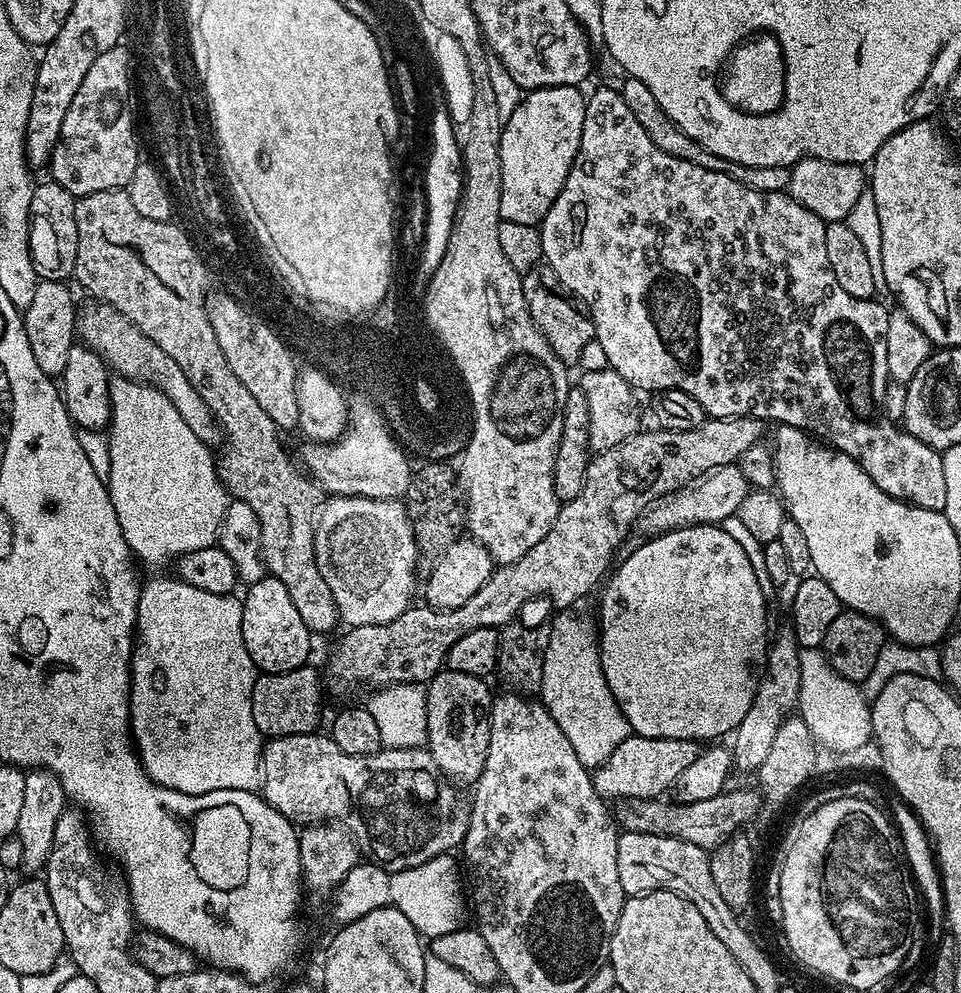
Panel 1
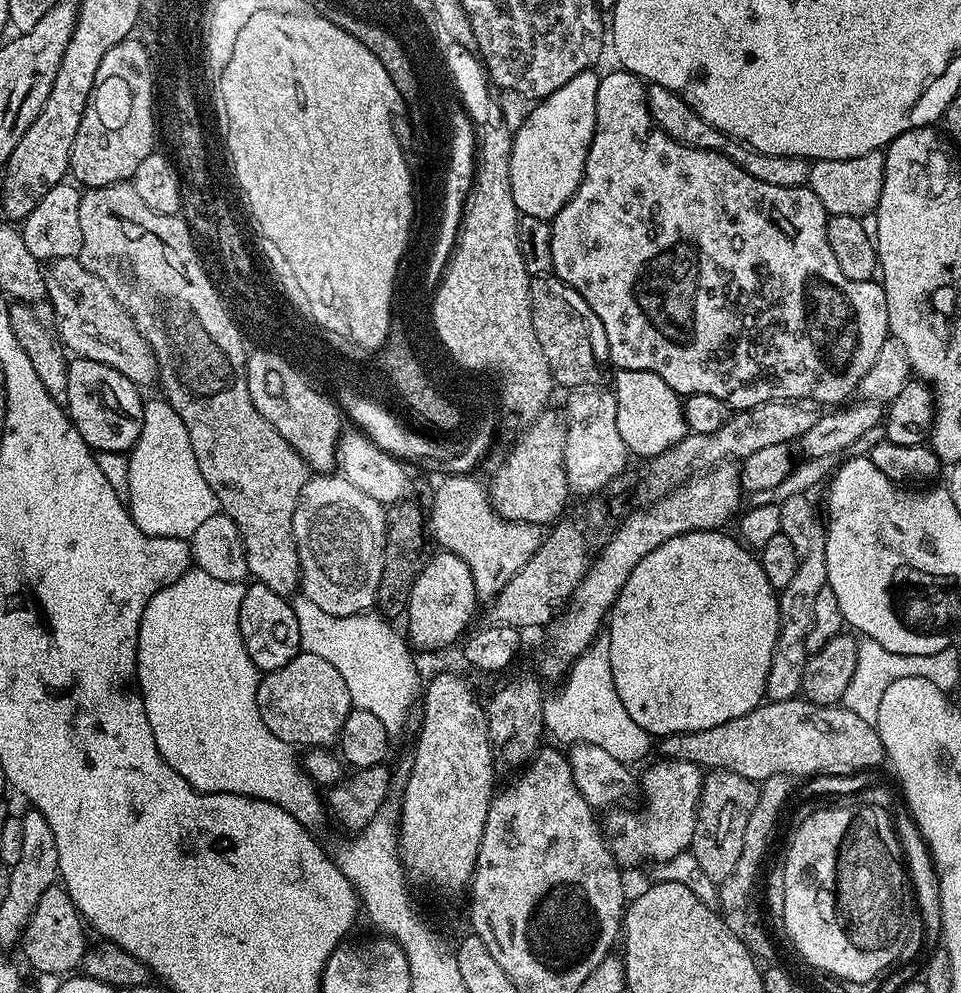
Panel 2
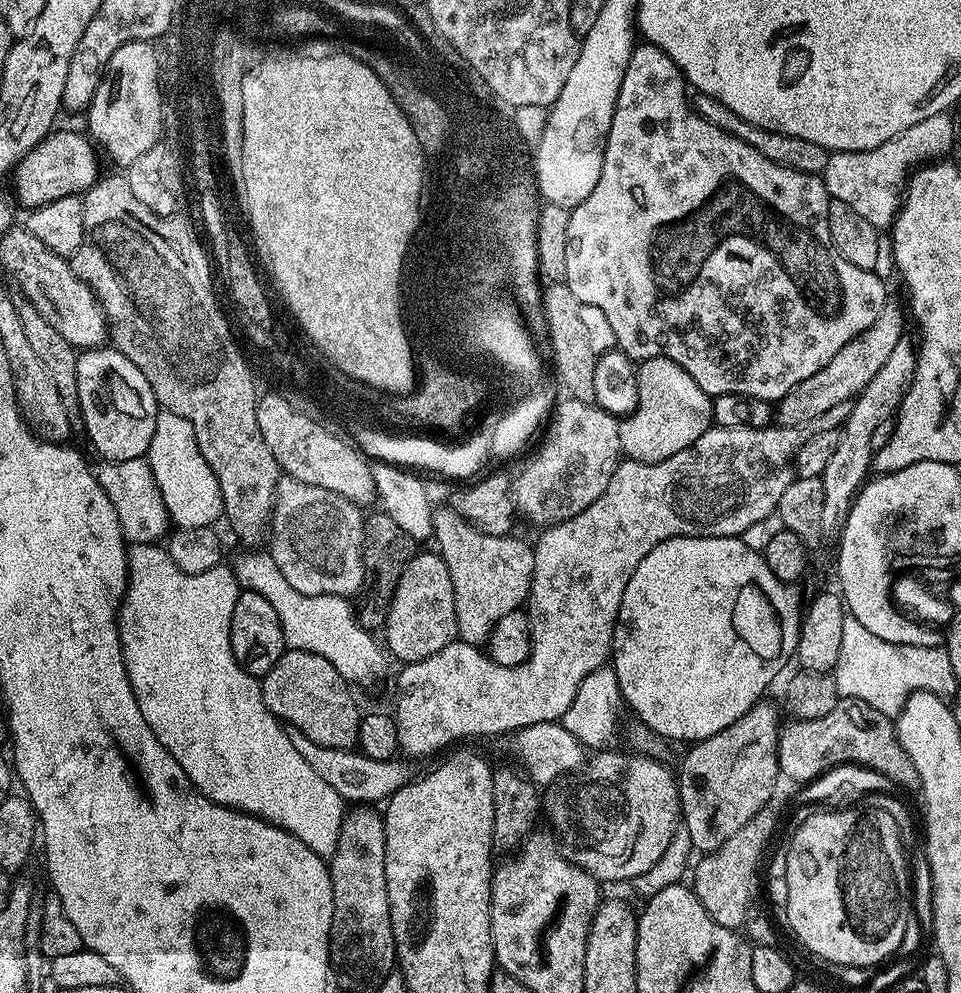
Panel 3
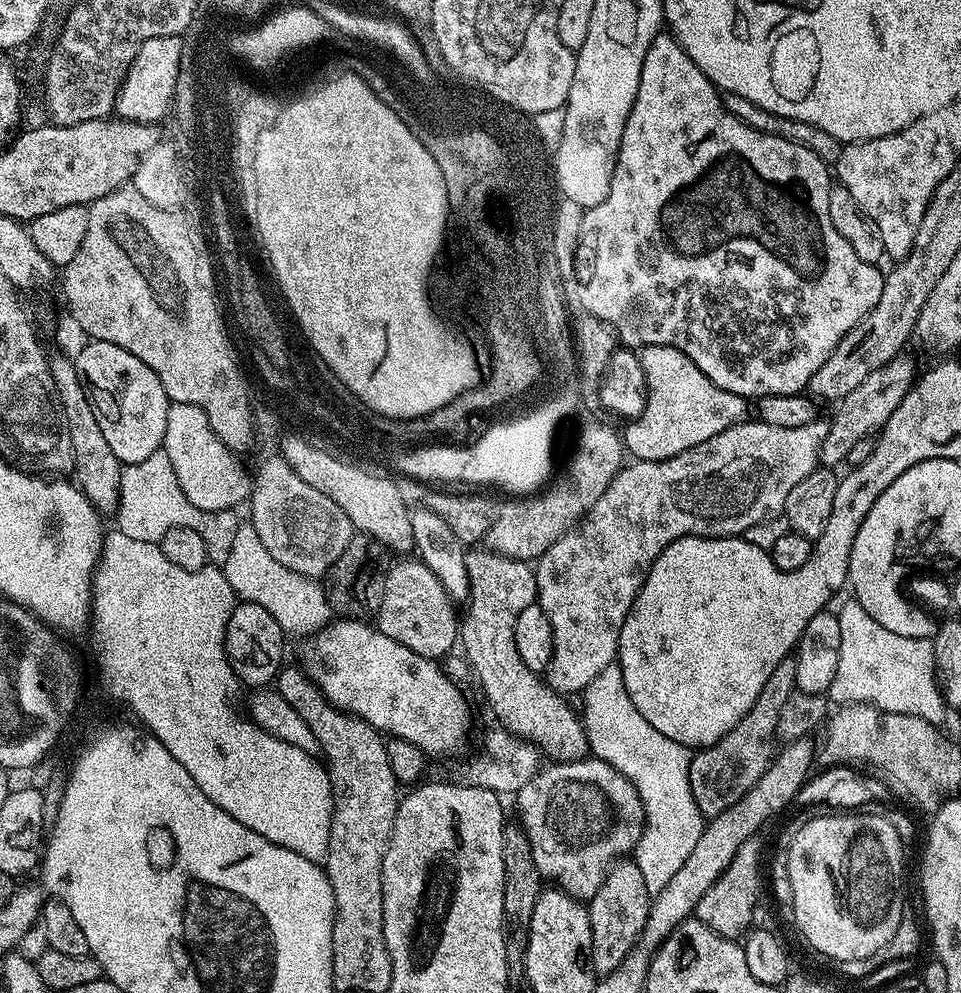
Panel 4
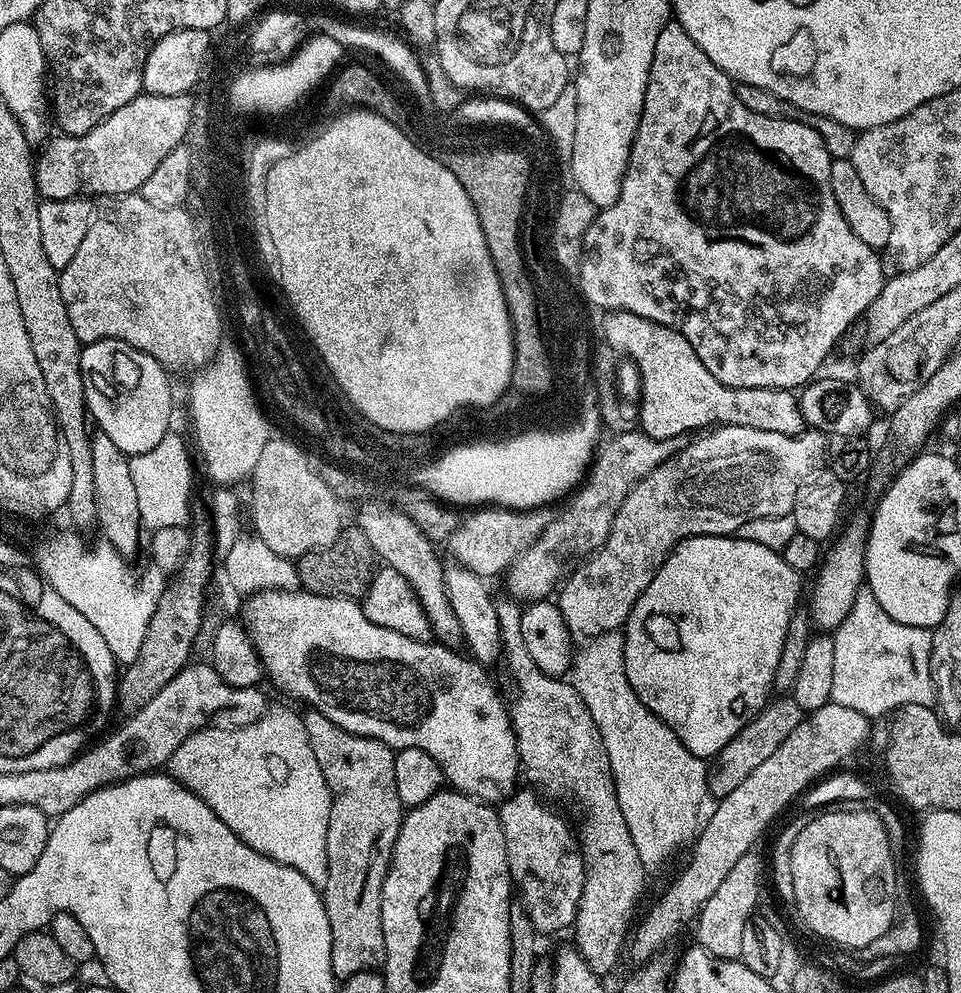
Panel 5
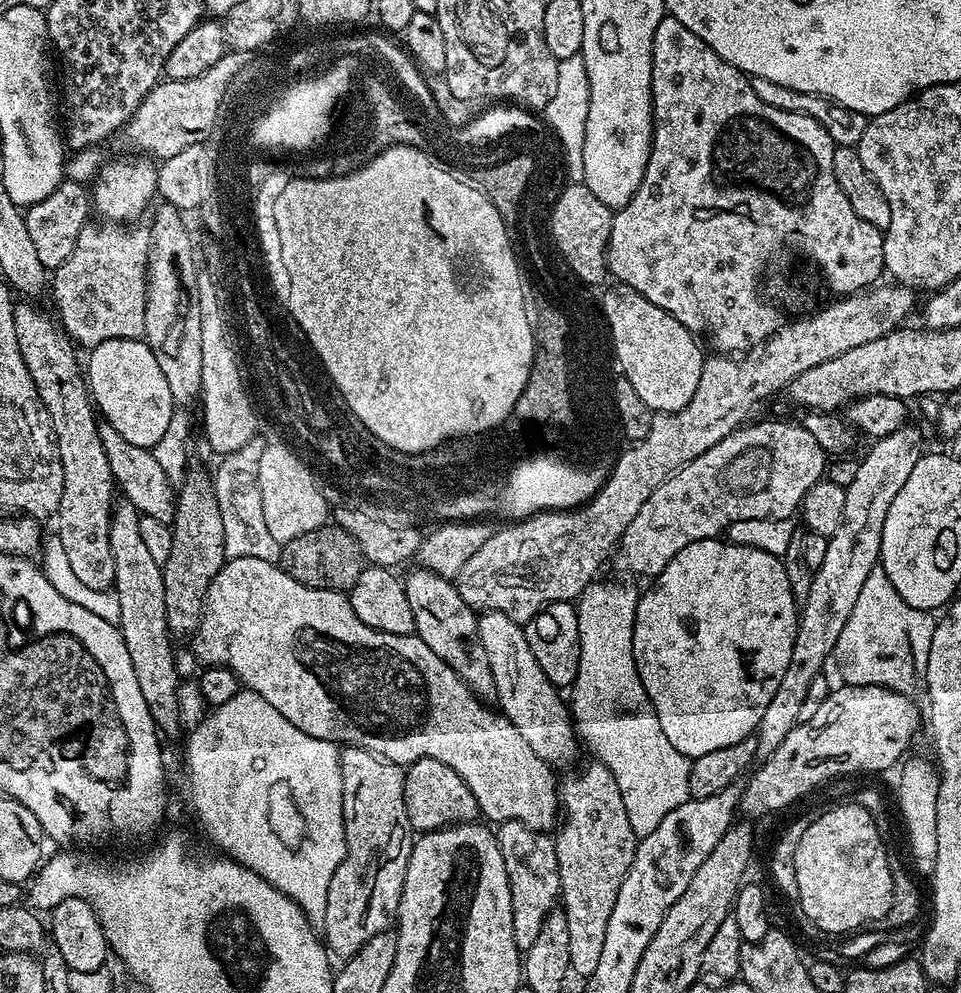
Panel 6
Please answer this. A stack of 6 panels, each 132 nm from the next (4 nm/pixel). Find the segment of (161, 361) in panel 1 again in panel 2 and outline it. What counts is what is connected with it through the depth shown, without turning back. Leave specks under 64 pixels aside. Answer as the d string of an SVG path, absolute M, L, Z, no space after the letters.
M77 257L51 261L47 265L44 281L48 291L47 303L52 304L52 312L56 315L54 328L58 339L73 357L116 368L137 386L157 383L156 359L146 338L142 338L138 326L134 326L130 314L126 314L114 294L110 294L108 287L90 274L90 270L86 270Z

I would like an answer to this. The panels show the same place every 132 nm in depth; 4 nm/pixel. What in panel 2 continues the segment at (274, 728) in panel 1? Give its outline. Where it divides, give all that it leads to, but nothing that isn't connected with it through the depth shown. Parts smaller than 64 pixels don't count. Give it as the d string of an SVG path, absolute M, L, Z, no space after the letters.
M301 651L286 666L261 675L256 701L258 714L262 714L262 722L266 722L266 730L274 738L282 738L282 742L293 746L304 744L305 749L335 745L354 707L342 674L330 662L318 658L318 654Z

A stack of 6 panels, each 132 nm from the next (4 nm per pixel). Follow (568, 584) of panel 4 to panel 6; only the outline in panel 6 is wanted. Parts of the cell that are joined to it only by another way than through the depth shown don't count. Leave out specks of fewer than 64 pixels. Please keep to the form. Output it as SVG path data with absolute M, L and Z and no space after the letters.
M760 420L757 424L745 423L722 442L710 446L706 454L694 458L682 466L662 486L642 502L642 510L634 514L634 522L626 526L618 545L620 564L636 576L655 578L660 571L678 554L699 540L711 540L727 533L734 522L743 522L745 518L774 518L790 520L797 515L804 496L822 478L822 451L816 438L804 428L803 423L787 424L784 420Z

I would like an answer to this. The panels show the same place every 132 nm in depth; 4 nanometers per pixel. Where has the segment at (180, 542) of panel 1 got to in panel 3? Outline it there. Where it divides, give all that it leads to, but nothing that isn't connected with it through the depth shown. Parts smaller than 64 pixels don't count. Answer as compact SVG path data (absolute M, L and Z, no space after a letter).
M163 410L157 411L154 438L148 447L146 459L171 523L176 528L207 528L223 517L224 503L218 478L214 478L214 470L210 470L202 458L194 438L194 426L190 426L186 418L178 418L178 414Z

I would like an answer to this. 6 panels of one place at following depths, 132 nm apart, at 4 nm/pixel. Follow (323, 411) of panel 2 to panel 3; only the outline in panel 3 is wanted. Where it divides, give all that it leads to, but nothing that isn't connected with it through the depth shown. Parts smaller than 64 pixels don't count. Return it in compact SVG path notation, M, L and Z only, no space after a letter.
M270 390L259 397L256 402L258 414L258 430L262 430L262 438L266 438L266 446L270 446L270 454L280 463L287 475L298 478L298 482L306 482L310 486L322 486L322 490L330 490L342 498L361 506L377 499L376 483L372 477L372 464L359 448L348 440L330 434L318 422L306 418L306 414L297 412L292 407L287 395Z

